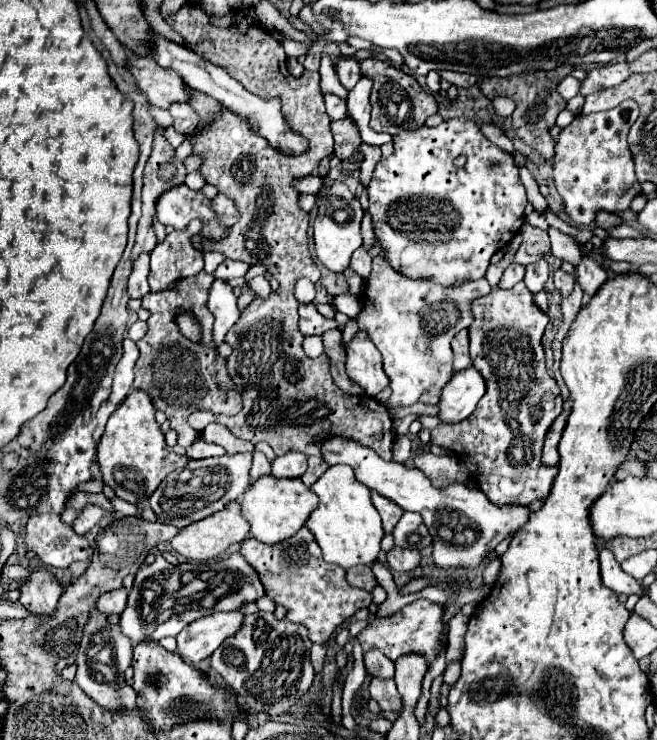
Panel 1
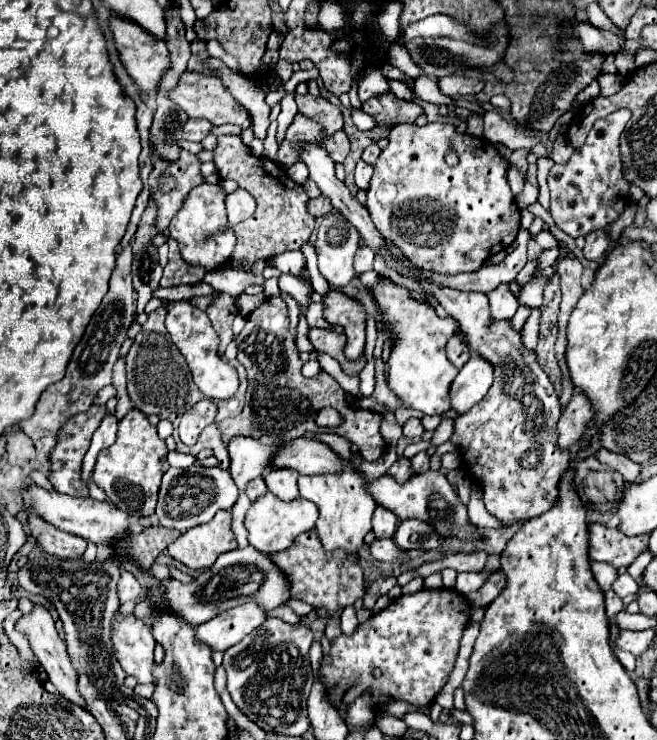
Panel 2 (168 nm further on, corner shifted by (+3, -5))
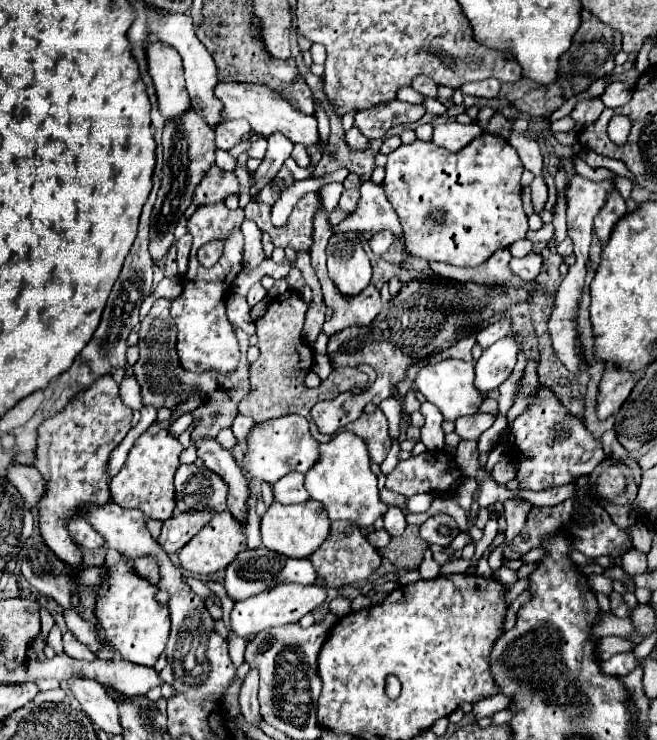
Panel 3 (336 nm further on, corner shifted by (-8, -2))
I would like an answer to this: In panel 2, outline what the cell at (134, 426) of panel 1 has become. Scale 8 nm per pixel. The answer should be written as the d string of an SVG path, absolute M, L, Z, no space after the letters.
M132 410L120 420L116 442L102 450L94 468L94 482L106 492L108 500L116 504L120 510L134 516L152 516L158 500L158 488L164 472L170 468L166 462L168 448L164 440L158 438L156 426L148 422L146 414L140 410Z

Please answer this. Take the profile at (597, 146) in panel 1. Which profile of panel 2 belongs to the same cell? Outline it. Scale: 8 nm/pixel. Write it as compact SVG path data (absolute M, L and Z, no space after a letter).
M616 110L608 118L596 120L586 138L586 144L582 148L576 148L568 164L554 164L548 174L552 218L556 226L572 238L586 236L590 230L608 226L622 214L626 206L626 194L630 184L622 174L618 140L628 120L628 110Z

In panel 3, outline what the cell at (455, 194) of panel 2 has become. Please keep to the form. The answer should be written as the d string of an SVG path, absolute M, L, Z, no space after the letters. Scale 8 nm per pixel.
M483 133L459 153L437 147L433 141L415 141L401 145L387 155L383 191L399 215L407 251L427 261L449 263L453 267L477 267L485 263L497 249L507 249L523 239L529 231L527 215L521 203L523 163L517 151L499 135Z

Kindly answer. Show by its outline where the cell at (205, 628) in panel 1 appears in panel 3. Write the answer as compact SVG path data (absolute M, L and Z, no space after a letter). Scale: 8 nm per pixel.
M287 583L281 587L273 587L271 591L263 591L251 599L235 603L231 611L231 629L239 637L249 637L257 635L263 629L269 627L279 627L287 623L299 621L305 613L311 613L315 607L319 607L327 597L327 589L321 585L297 585L297 583Z

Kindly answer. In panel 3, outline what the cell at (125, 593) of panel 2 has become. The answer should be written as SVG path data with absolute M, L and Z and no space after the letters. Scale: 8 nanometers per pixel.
M137 559L137 561L133 561L133 571L141 577L141 579L145 579L145 581L149 581L149 583L159 583L157 579L159 579L159 573L157 573L157 563L155 563L155 559Z

